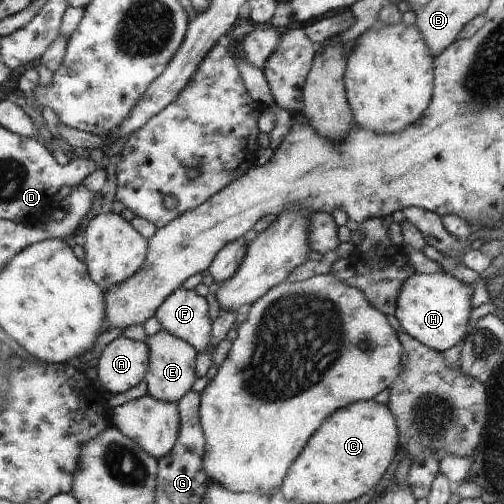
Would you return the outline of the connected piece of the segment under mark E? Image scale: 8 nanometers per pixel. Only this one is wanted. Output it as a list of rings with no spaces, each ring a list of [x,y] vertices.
[[[161,330],[155,336],[148,336],[145,341],[149,343],[152,354],[150,369],[145,376],[147,394],[163,402],[178,403],[191,390],[191,385],[196,379],[196,350],[185,340],[165,330]]]

